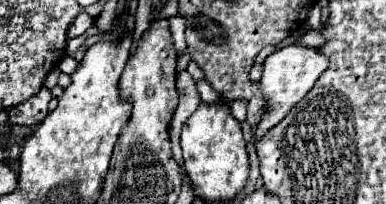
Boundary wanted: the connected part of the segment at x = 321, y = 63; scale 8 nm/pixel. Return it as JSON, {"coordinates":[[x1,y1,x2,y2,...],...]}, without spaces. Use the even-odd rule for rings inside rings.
{"coordinates":[[288,45,288,47,274,51,272,55,268,55,264,59,262,77,258,81,260,91,266,99,266,105,264,105,264,113,258,121,258,125,254,127,254,139,260,141,274,125,278,125,286,117,286,113,294,107,294,103,298,103,312,89,312,85,316,83,320,73,326,71,326,69,328,69,326,57,320,55,316,49,310,49,310,47]]}

